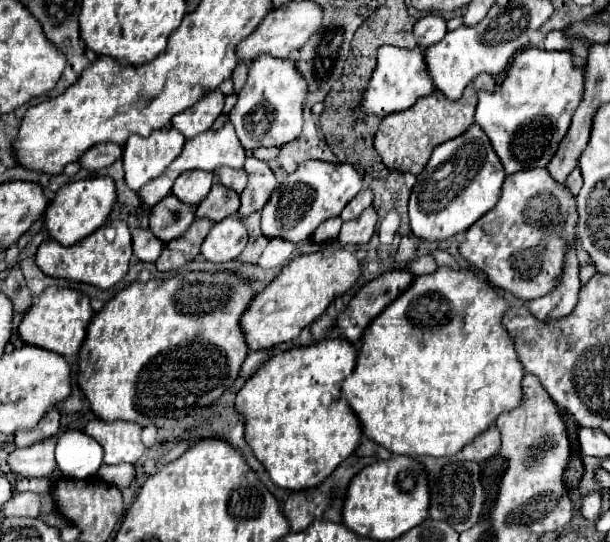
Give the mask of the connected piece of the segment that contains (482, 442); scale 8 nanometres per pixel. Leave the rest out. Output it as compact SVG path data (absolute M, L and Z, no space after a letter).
M492 425L490 429L486 429L484 433L480 433L470 445L466 445L462 449L462 457L466 457L466 461L476 461L482 463L490 457L494 457L500 451L500 433L498 429Z

